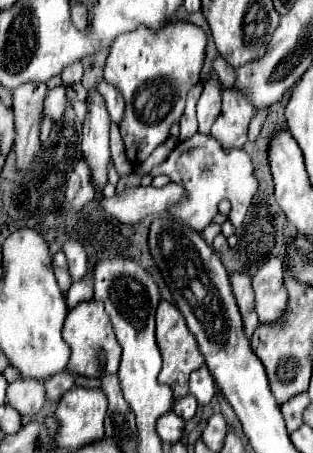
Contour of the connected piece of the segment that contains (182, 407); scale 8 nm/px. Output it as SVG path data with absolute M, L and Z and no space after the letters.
M187 394L185 398L181 398L181 400L177 400L177 402L173 404L173 412L187 422L187 420L191 420L191 418L195 416L195 412L197 412L197 400L195 400L191 394Z

